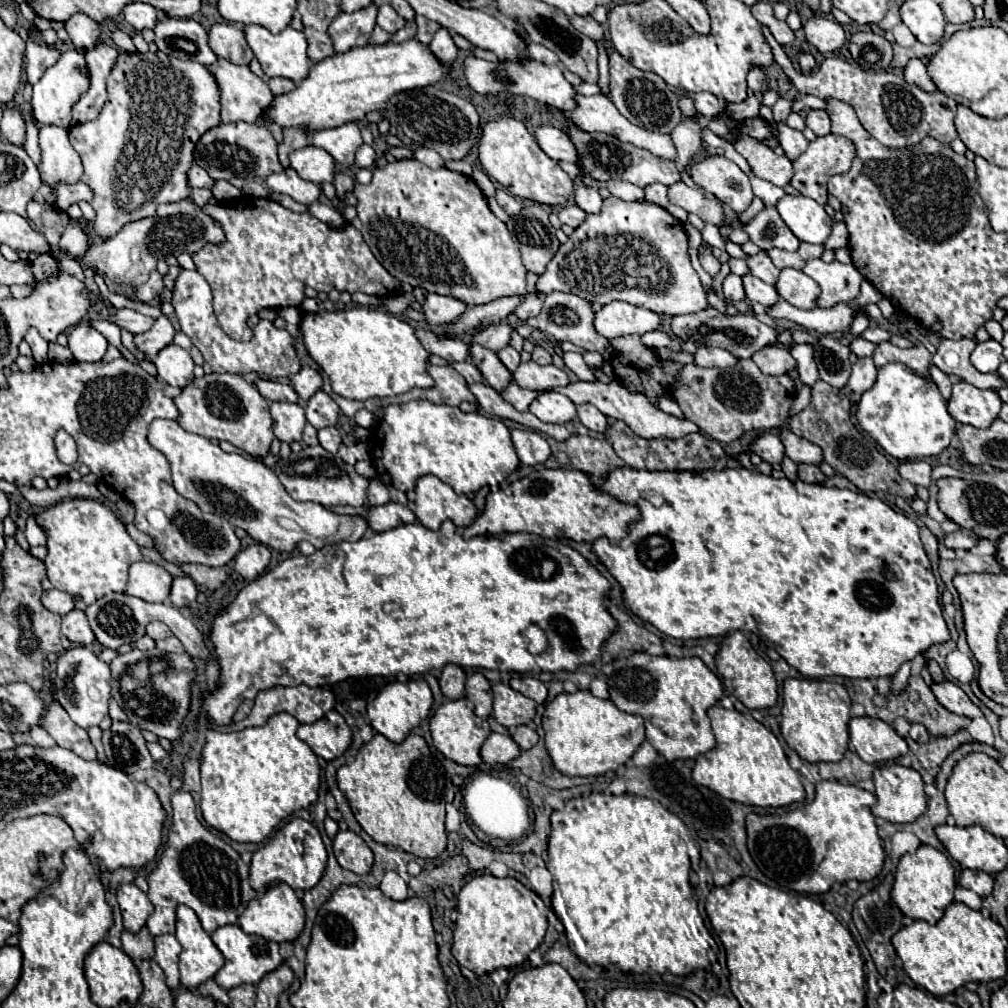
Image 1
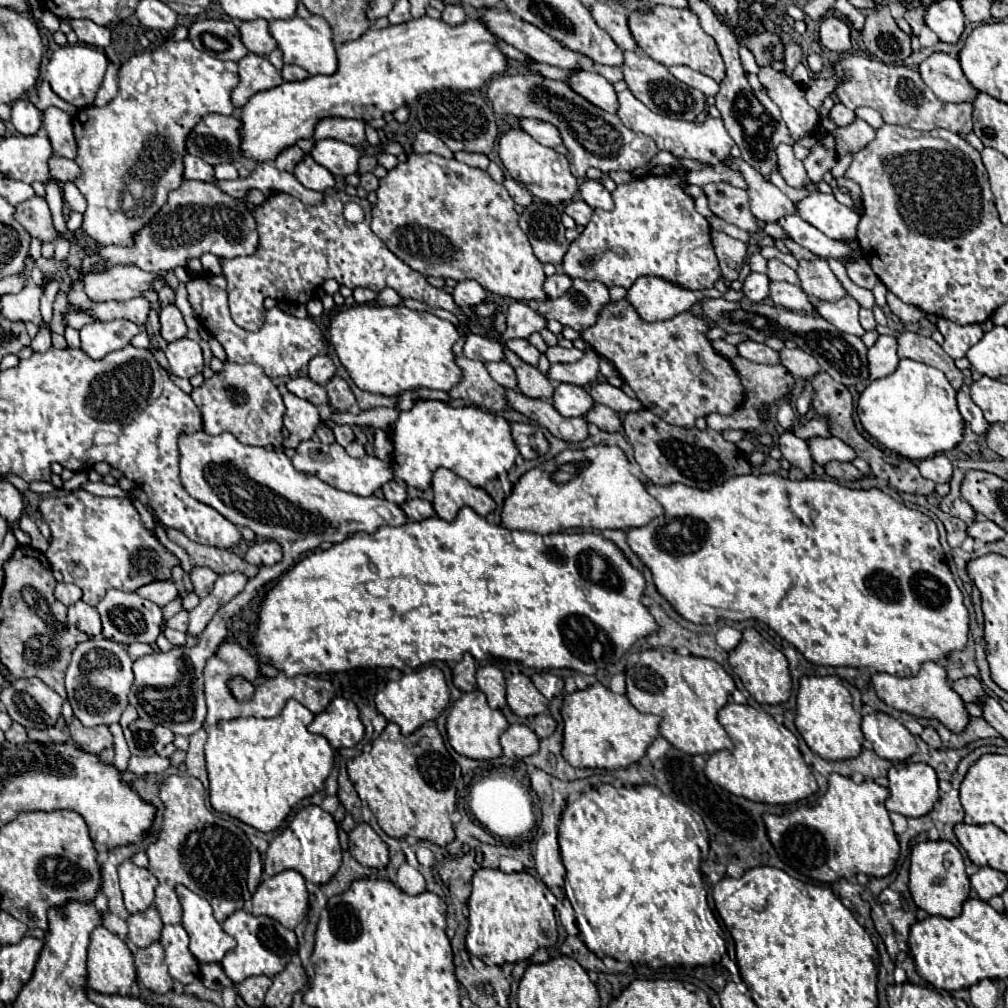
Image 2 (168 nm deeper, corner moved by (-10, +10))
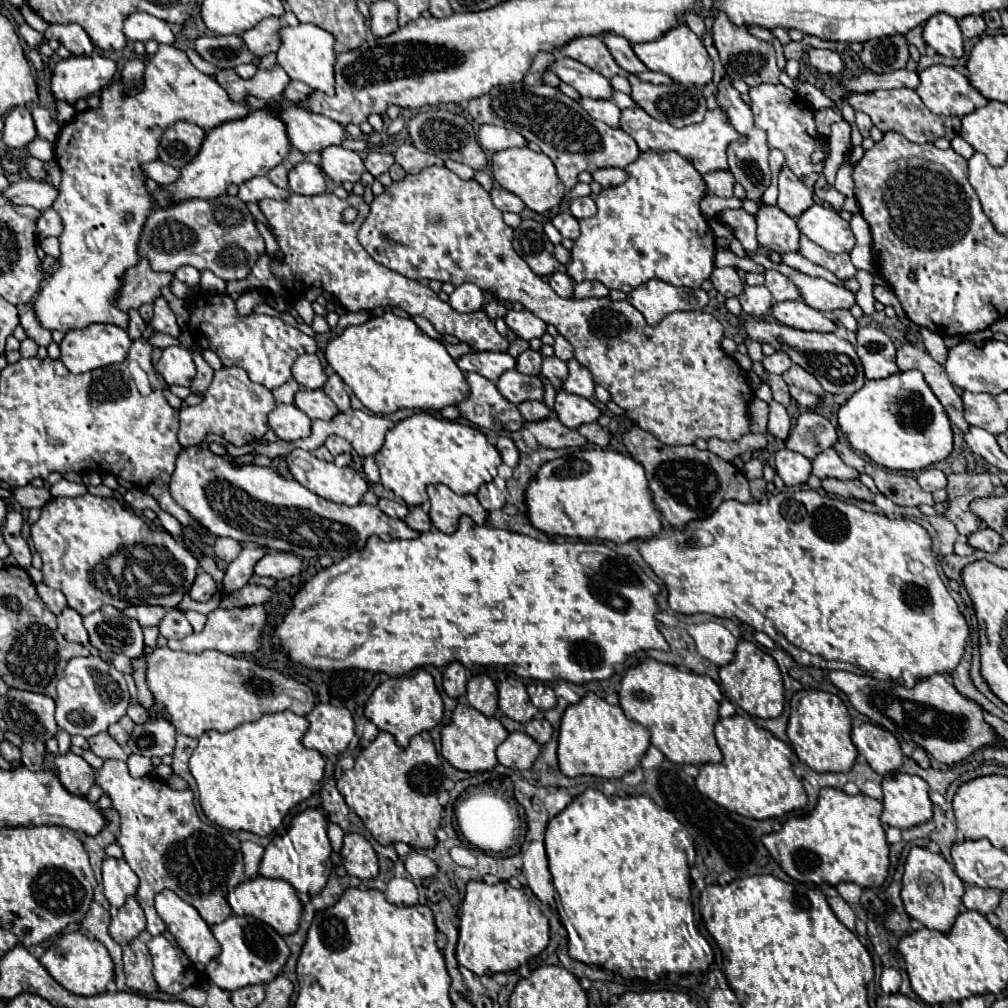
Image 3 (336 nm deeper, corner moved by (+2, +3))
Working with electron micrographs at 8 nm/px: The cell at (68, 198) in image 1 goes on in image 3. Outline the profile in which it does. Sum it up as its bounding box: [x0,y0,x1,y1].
[24,156,46,180]

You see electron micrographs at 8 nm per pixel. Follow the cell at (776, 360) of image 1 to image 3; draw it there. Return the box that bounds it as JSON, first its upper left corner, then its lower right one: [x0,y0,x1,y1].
[782,364,826,396]

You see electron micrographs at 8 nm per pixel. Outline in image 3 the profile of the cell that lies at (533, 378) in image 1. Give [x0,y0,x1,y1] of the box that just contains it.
[562,358,594,398]

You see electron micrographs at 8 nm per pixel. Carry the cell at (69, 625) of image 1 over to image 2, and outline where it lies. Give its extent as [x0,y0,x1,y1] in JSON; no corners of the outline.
[68,601,102,639]

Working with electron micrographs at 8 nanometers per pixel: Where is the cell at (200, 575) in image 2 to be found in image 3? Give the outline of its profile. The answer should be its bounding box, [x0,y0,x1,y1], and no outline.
[188,570,216,602]

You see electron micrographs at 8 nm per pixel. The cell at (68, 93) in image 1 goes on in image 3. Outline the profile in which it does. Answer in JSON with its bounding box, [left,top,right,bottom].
[50,56,116,104]

